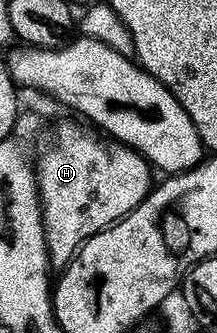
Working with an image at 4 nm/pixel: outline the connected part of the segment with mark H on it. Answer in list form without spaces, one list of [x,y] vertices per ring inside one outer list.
[[[76,122],[58,123],[52,134],[52,143],[41,152],[40,159],[34,162],[36,185],[40,191],[40,211],[44,214],[48,260],[53,267],[59,268],[67,267],[87,238],[113,226],[119,218],[126,217],[130,211],[138,208],[138,204],[142,204],[154,185],[153,167],[140,153],[118,141],[105,140],[95,129]]]

